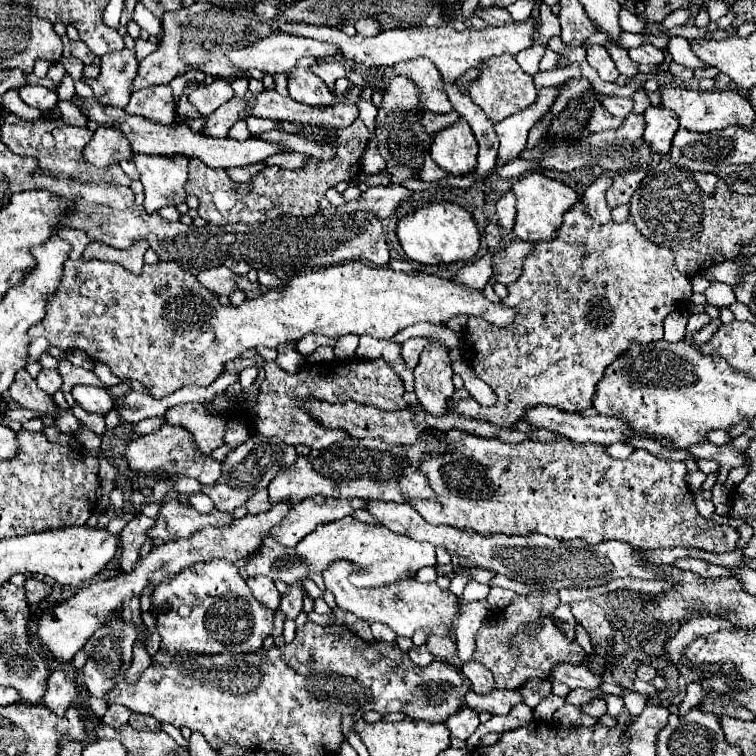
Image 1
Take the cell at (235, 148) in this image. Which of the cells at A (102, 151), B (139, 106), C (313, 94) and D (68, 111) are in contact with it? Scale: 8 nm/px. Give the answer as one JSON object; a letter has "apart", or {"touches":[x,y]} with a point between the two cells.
{"A":{"touches":[121,132]},"B":{"touches":[147,119]},"C":"apart","D":{"touches":[80,108]}}

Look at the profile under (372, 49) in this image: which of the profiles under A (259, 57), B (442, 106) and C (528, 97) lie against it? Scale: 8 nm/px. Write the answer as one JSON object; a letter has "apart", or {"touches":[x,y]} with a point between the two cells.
{"A":{"touches":[311,37]},"B":{"touches":[422,57]},"C":{"touches":[499,55]}}

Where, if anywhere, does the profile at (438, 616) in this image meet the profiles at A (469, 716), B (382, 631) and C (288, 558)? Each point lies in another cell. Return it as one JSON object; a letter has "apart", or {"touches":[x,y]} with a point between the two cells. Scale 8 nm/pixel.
{"A":"apart","B":{"touches":[387,625]},"C":{"touches":[355,570]}}

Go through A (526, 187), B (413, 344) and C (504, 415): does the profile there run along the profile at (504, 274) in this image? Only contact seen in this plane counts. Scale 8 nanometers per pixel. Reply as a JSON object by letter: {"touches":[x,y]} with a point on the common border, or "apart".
{"A":{"touches":[525,239]},"B":"apart","C":{"touches":[522,264]}}

